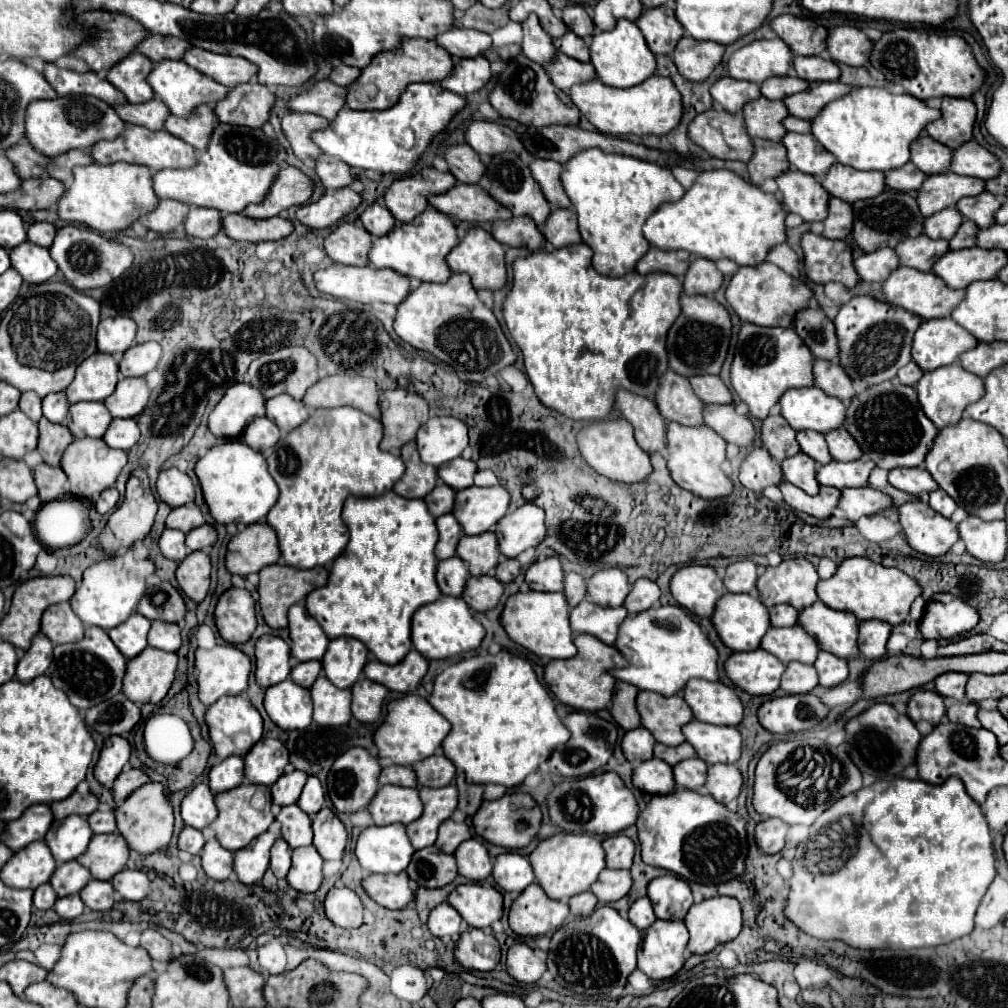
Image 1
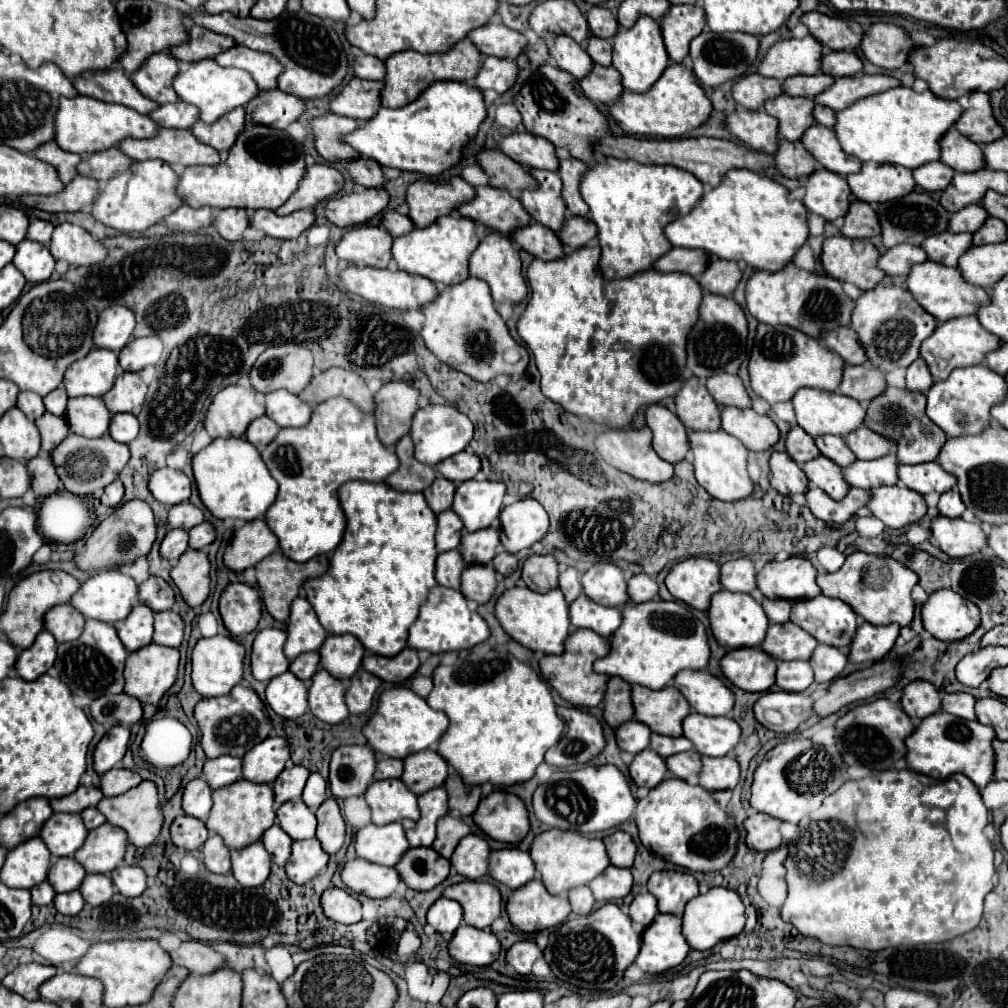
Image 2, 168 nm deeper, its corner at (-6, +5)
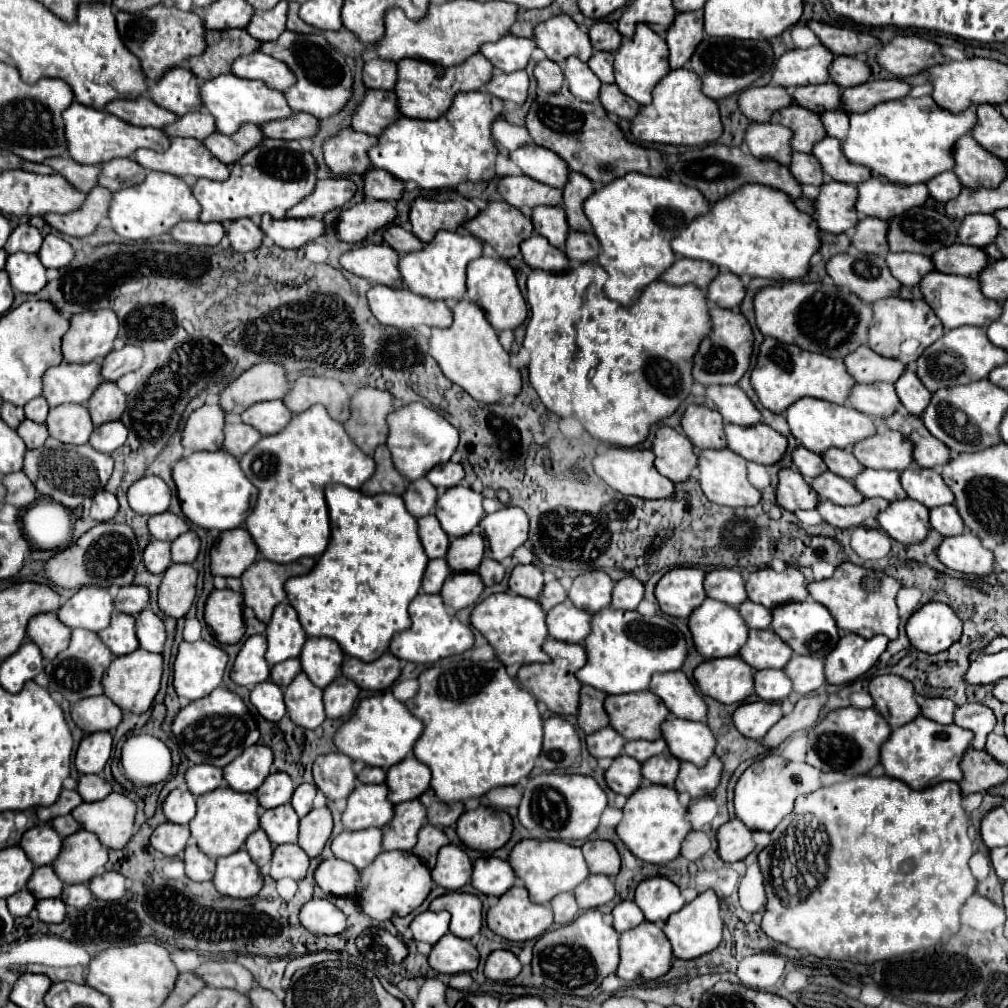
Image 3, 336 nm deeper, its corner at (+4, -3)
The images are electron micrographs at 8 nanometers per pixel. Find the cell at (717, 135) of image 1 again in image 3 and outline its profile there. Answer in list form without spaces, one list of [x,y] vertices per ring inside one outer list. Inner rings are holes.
[[[753,122],[747,128],[745,142],[753,156],[771,158],[783,166],[789,166],[791,154],[793,154],[791,134],[793,132],[787,126],[781,126],[775,122],[765,122],[765,124]]]

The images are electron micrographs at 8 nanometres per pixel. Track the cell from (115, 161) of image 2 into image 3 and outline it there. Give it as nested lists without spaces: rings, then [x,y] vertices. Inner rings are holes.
[[[115,158],[111,162],[105,162],[101,168],[103,172],[99,176],[99,184],[111,188],[113,192],[141,184],[147,176],[143,166],[131,158]]]

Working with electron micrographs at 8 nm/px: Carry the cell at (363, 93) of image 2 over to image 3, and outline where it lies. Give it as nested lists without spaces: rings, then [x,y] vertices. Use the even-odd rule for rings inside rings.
[[[367,90],[363,102],[353,114],[353,128],[357,132],[381,136],[387,126],[401,118],[397,96],[391,90]]]

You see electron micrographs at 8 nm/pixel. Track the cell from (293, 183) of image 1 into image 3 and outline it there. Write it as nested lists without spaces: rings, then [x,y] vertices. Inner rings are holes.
[[[349,178],[319,180],[315,192],[287,212],[289,218],[323,218],[335,208],[343,208],[357,192],[357,184]]]

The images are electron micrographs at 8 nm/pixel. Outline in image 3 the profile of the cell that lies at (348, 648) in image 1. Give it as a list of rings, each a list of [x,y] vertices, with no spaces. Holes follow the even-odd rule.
[[[307,638],[299,660],[309,680],[315,686],[325,688],[339,674],[343,664],[343,652],[339,644],[335,644],[335,640],[331,638]]]

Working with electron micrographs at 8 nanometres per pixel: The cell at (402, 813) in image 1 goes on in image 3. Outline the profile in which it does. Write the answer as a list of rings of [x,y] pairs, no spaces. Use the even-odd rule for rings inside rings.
[[[359,784],[347,798],[347,808],[343,812],[343,826],[345,830],[365,830],[365,828],[383,828],[383,824],[387,824],[391,820],[391,802],[387,800],[387,786],[365,786]]]

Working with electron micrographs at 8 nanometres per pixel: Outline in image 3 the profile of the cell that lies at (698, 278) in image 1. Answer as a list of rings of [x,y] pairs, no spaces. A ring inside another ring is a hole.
[[[721,272],[707,288],[707,302],[711,308],[735,308],[745,298],[743,280],[731,272]]]

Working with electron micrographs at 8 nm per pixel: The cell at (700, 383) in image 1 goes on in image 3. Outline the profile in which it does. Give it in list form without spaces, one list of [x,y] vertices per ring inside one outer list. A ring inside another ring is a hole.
[[[735,384],[735,386],[709,386],[707,388],[707,404],[715,408],[725,422],[753,426],[761,422],[761,412],[755,408],[751,398]]]

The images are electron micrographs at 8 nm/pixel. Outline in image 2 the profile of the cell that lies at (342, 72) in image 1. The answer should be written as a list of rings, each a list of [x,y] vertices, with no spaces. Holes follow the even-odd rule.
[[[361,54],[353,62],[353,72],[355,72],[357,78],[363,78],[363,80],[383,80],[385,64],[379,58]]]

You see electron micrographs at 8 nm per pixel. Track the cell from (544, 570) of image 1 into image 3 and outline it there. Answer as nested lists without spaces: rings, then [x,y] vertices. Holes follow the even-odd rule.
[[[535,564],[515,566],[509,576],[509,590],[517,596],[537,600],[543,590],[543,572]]]

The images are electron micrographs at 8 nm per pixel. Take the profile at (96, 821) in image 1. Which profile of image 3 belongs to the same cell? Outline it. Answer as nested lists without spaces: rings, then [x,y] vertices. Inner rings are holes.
[[[67,814],[67,816],[57,816],[55,820],[51,820],[51,826],[53,826],[63,838],[69,836],[69,834],[73,834],[73,832],[77,832],[77,830],[81,828],[71,814]]]

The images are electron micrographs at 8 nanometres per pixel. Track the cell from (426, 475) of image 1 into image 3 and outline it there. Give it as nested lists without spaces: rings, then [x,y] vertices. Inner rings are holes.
[[[377,446],[373,460],[375,460],[375,474],[367,480],[367,484],[363,484],[361,492],[363,494],[387,492],[387,494],[401,496],[407,480],[395,470],[391,462],[391,454],[387,452],[387,446]]]

